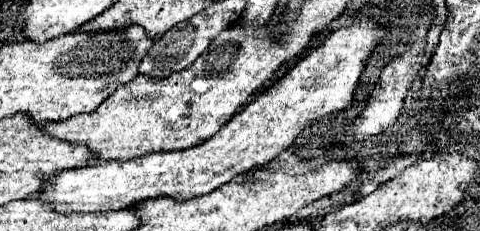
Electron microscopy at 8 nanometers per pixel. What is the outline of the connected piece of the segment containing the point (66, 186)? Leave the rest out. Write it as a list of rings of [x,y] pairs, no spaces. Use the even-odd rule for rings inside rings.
[[[361,21],[347,29],[339,29],[327,41],[309,51],[277,85],[261,93],[253,103],[245,105],[219,133],[187,151],[167,151],[145,155],[145,159],[131,159],[127,163],[97,163],[83,169],[65,169],[51,177],[39,199],[51,205],[53,211],[69,215],[75,211],[119,211],[133,207],[145,199],[173,197],[177,201],[199,197],[217,189],[237,175],[269,163],[281,151],[289,149],[295,137],[315,119],[345,111],[351,105],[353,91],[361,71],[373,49],[385,41],[385,29],[375,21]]]

